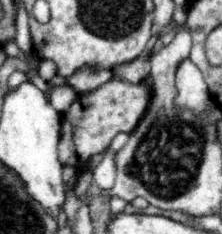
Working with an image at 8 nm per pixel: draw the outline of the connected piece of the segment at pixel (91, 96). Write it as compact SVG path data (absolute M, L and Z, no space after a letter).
M116 75L96 91L78 95L78 99L62 117L62 137L58 147L60 161L64 165L84 167L86 161L94 153L102 153L118 133L134 131L134 127L146 113L146 107L148 107L146 89L142 85L126 83Z

